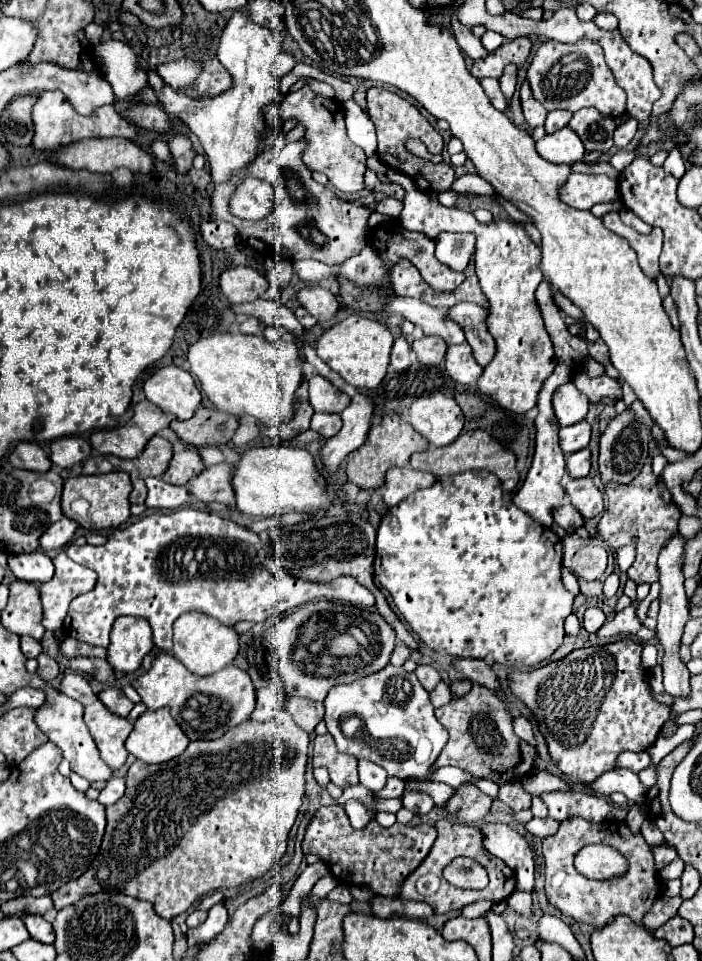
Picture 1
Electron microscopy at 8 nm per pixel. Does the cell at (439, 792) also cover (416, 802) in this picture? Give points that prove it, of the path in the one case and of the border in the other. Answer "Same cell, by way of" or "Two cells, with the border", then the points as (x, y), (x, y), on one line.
Two cells, with the border (405, 792), (411, 793), (412, 791), (419, 791), (422, 793), (427, 793), (432, 798), (432, 801), (435, 803), (436, 806)

